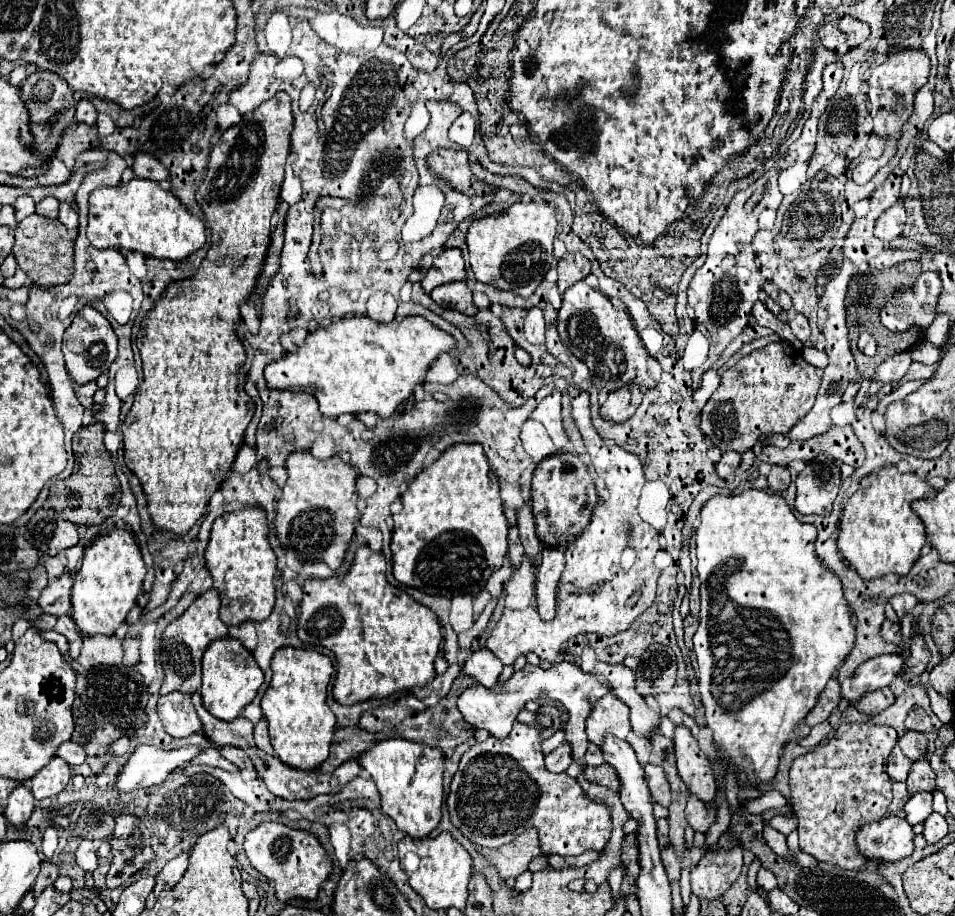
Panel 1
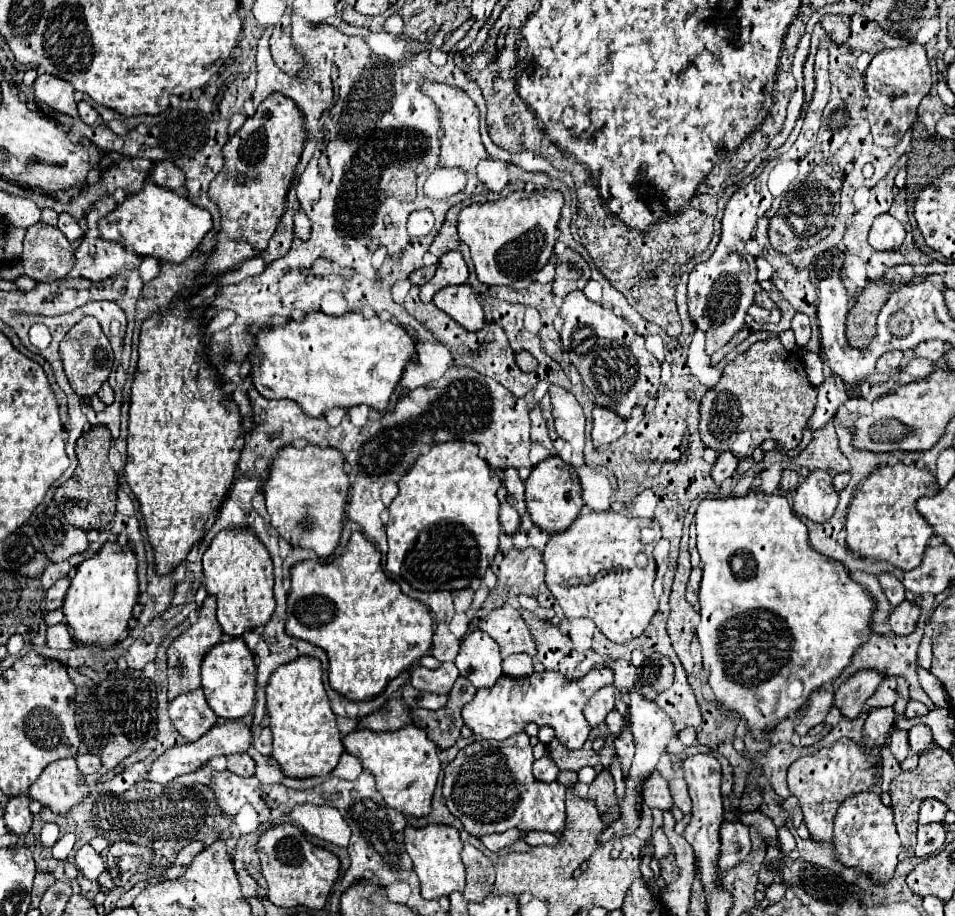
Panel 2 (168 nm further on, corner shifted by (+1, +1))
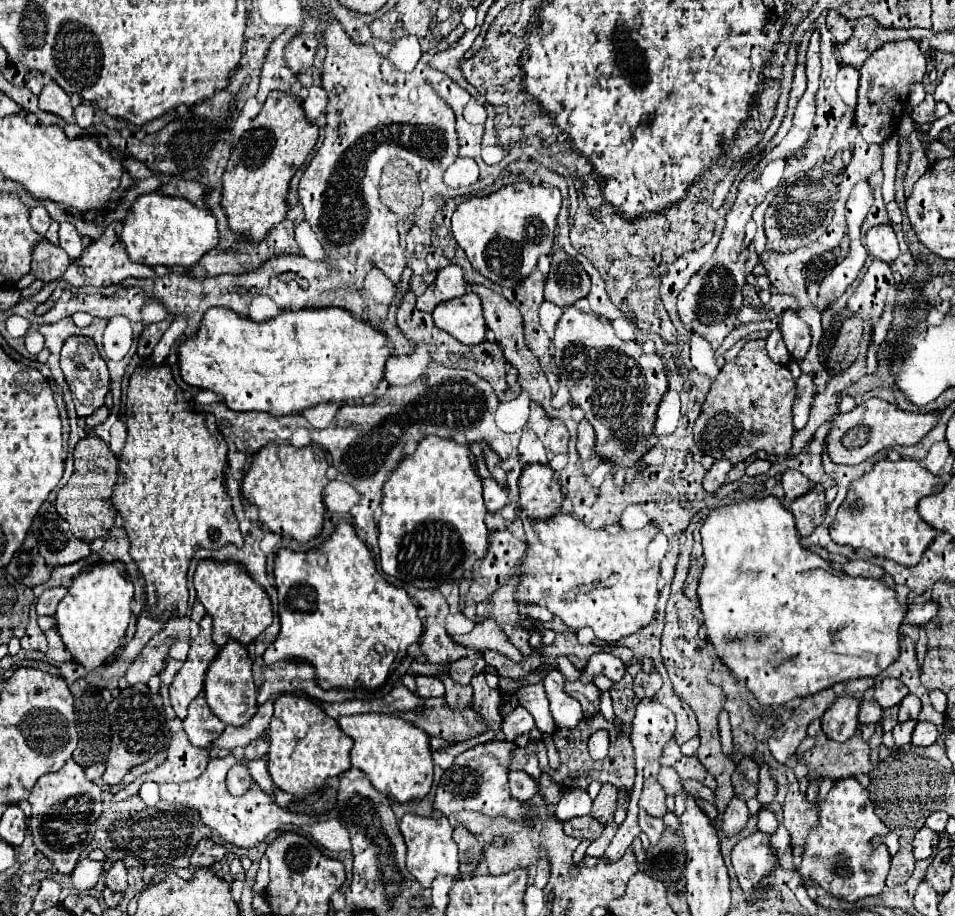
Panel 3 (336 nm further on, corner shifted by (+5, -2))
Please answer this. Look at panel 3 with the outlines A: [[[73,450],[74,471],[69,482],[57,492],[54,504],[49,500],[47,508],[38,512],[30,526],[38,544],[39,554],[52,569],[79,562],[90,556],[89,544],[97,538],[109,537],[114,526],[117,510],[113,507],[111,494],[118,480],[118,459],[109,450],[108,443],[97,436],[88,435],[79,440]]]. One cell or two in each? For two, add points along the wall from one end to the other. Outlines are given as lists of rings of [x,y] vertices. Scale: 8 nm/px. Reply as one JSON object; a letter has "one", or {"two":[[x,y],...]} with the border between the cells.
{"A":{"two":[[54,504],[54,508],[68,524],[70,531],[88,544]]}}

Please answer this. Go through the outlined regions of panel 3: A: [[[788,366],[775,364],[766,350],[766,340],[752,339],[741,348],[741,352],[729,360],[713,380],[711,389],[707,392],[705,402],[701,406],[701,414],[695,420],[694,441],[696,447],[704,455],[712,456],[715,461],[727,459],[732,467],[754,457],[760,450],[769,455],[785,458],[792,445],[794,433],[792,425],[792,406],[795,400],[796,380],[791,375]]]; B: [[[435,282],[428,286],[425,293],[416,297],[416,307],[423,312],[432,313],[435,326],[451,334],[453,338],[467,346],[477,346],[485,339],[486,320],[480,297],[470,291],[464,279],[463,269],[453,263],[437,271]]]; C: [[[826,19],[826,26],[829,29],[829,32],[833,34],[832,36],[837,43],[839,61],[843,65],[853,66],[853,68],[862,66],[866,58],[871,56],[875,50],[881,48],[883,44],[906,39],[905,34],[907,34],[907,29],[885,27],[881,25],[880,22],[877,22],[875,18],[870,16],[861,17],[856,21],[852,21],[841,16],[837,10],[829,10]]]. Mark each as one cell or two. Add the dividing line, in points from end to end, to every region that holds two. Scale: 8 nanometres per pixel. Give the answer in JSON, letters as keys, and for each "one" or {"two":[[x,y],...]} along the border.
{"A":"one","B":{"two":[[470,291],[440,302],[432,312]]},"C":{"two":[[854,21],[853,29],[848,38],[837,44]]}}

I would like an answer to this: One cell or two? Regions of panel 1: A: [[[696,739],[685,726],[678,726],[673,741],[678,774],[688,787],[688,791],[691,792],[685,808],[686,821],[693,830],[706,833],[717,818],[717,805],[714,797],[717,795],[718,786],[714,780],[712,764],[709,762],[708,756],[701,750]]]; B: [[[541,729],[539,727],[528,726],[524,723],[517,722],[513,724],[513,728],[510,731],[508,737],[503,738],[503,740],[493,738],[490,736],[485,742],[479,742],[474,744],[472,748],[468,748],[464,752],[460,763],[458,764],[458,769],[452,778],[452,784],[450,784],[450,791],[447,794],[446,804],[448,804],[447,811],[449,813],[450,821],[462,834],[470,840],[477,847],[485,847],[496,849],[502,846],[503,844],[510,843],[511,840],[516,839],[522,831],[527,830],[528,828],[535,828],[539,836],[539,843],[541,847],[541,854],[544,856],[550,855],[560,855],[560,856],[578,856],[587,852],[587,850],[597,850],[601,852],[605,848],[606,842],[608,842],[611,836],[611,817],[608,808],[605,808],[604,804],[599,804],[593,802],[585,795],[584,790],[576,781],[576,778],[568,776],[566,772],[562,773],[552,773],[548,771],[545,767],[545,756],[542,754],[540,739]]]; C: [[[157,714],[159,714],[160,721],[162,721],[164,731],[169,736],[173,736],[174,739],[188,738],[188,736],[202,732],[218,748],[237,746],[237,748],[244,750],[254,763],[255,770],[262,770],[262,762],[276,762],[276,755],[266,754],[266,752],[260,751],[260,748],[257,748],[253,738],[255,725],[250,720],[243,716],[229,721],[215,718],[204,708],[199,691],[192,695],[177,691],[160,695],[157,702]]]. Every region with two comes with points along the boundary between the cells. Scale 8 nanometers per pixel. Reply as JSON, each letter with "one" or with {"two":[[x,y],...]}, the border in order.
{"A":{"two":[[691,793],[708,805],[714,803]]},"B":"one","C":{"two":[[191,695],[193,707],[202,724],[202,731]]}}

